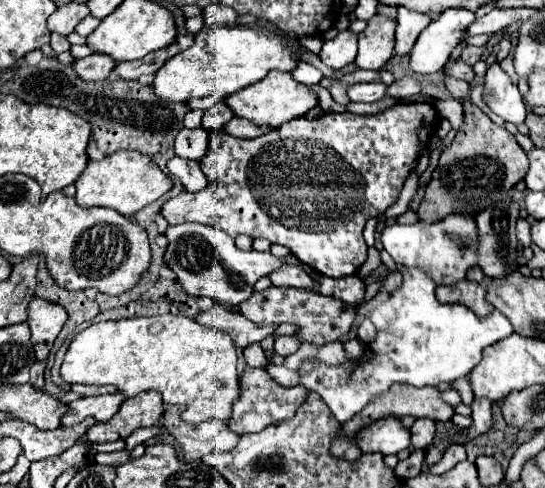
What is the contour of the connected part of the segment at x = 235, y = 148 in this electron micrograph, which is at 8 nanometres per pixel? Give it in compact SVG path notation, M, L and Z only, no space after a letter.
M408 101L408 103L396 103L394 107L386 109L386 111L380 111L376 115L354 115L350 111L344 111L344 113L322 113L320 117L316 119L292 119L290 123L284 123L280 125L278 129L272 129L270 133L266 135L260 135L256 139L238 139L238 137L232 137L228 135L224 129L220 131L214 131L210 133L210 149L208 149L208 155L204 157L202 161L202 171L208 175L210 179L210 185L208 189L200 191L200 193L180 193L178 197L166 201L162 205L162 215L166 217L166 221L170 225L178 225L178 223L188 223L188 221L196 221L196 223L204 223L204 225L210 225L210 227L216 227L220 231L226 231L226 235L230 237L236 237L236 235L248 235L252 239L268 239L270 243L278 243L278 245L284 245L290 249L290 253L294 257L298 257L302 263L310 265L312 269L316 269L318 273L326 275L326 277L346 277L346 275L354 275L360 265L366 261L366 251L368 251L368 245L362 237L362 229L366 225L366 221L370 217L376 217L380 213L384 213L390 205L394 205L400 197L400 191L404 187L404 181L410 173L410 165L412 161L416 161L420 157L420 153L426 149L430 137L436 133L438 129L438 123L440 123L440 117L436 113L436 109L430 105L430 103L424 103L424 101Z

